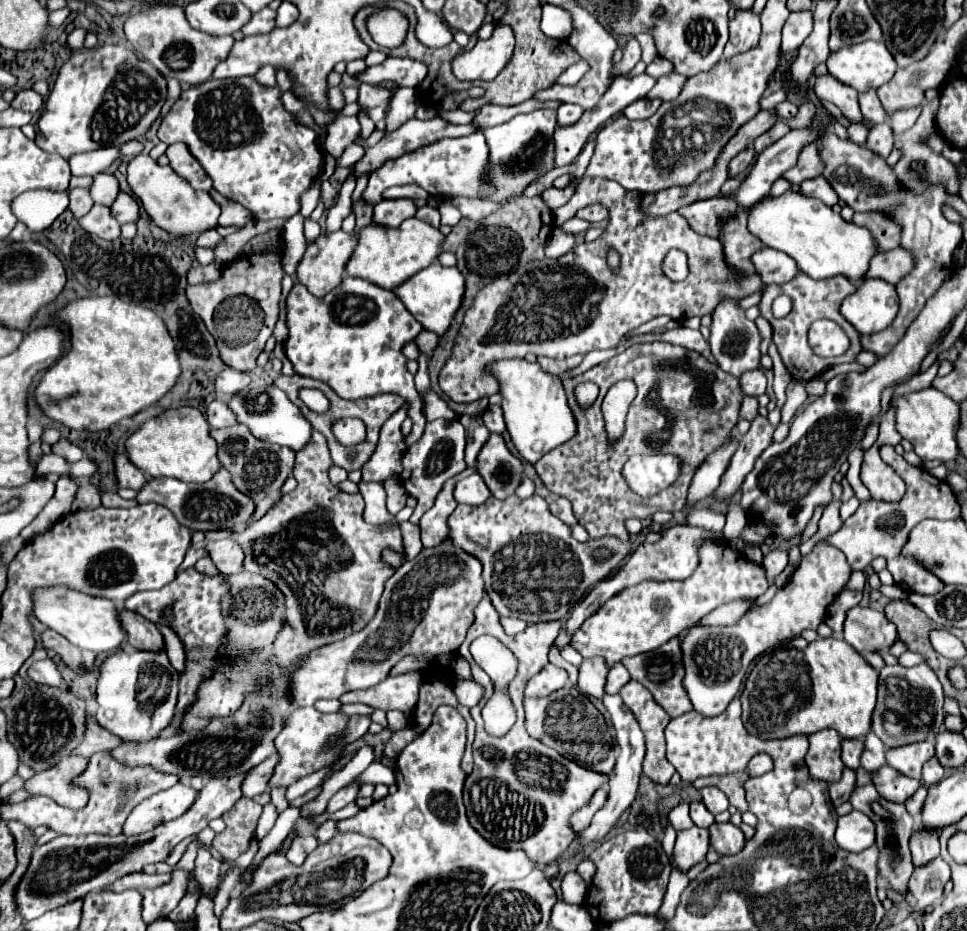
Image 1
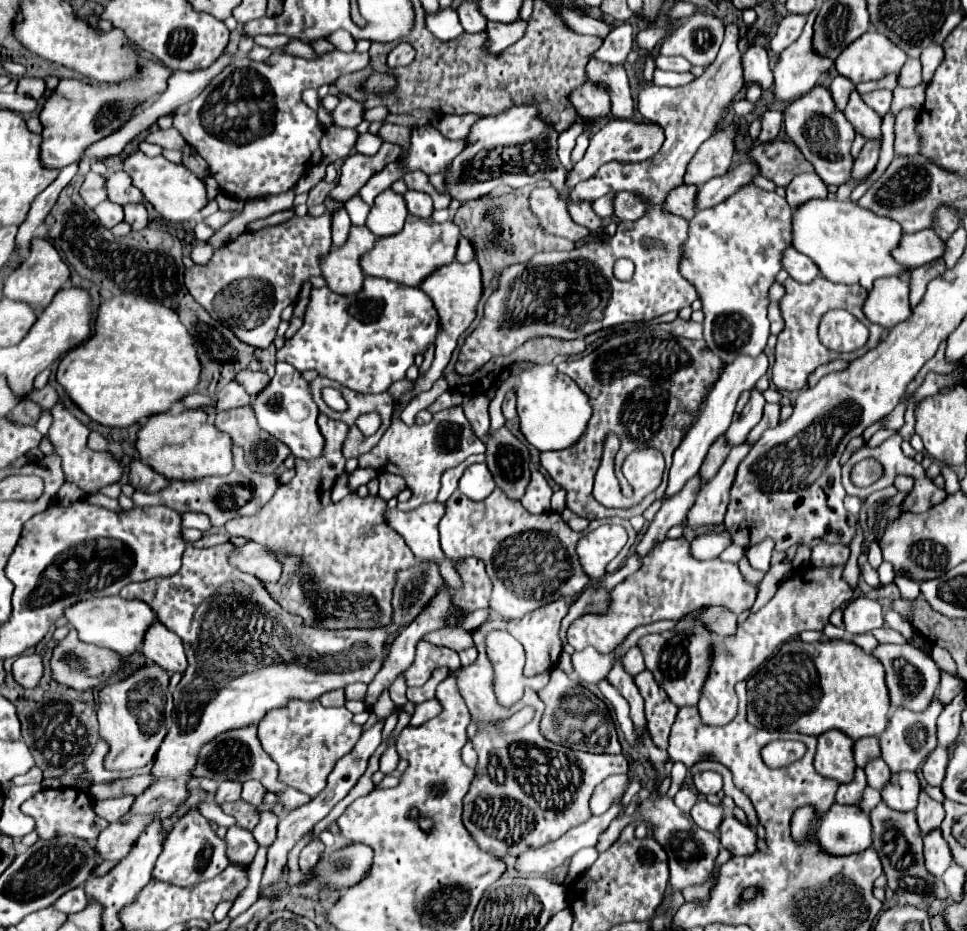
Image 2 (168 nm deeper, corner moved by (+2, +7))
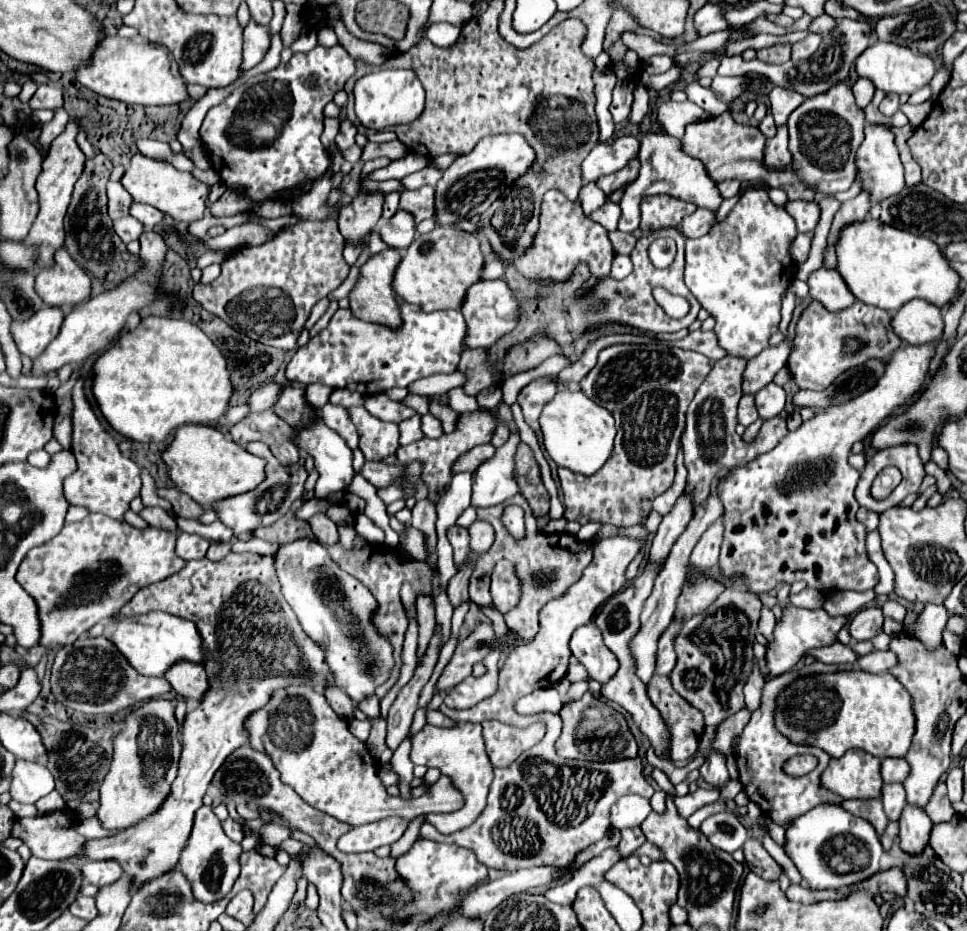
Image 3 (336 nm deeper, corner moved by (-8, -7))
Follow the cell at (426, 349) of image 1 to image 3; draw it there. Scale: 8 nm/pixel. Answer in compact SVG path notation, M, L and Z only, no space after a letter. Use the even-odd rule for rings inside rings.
M408 394L408 396L402 400L402 404L410 406L412 410L416 410L420 416L422 416L422 414L428 414L428 402L430 402L428 396L412 396L412 394Z

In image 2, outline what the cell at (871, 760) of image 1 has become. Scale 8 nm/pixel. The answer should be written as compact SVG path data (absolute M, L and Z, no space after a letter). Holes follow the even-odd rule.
M874 758L866 764L864 768L866 772L866 778L868 778L868 786L876 788L876 790L882 790L882 786L886 784L886 780L890 778L890 768L886 766L886 762L882 758Z

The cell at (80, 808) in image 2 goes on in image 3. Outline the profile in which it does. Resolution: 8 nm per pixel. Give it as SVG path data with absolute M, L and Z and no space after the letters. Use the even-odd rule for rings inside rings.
M74 810L52 812L46 816L20 818L14 822L10 836L20 838L36 858L66 860L78 856L84 838L76 834L78 814Z

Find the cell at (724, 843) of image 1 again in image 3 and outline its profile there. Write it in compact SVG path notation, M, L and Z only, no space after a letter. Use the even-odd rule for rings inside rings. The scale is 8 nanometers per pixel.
M748 838L748 842L744 844L744 854L746 854L746 864L748 868L758 874L764 880L778 880L782 874L782 866L764 850L764 846L754 840Z

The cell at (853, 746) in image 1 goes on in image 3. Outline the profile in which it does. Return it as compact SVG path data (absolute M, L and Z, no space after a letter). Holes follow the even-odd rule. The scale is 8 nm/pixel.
M886 758L882 760L882 778L884 782L904 782L910 774L910 764L904 758Z

